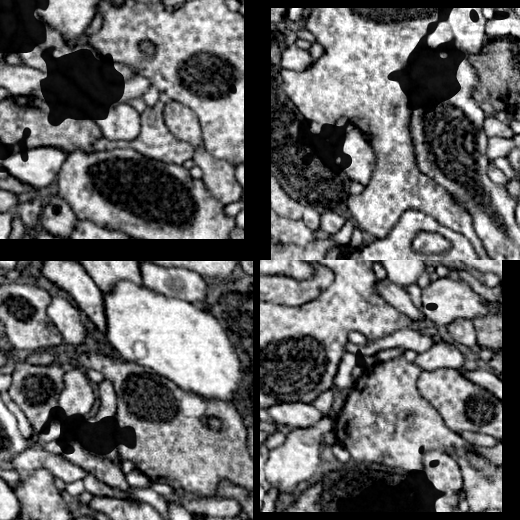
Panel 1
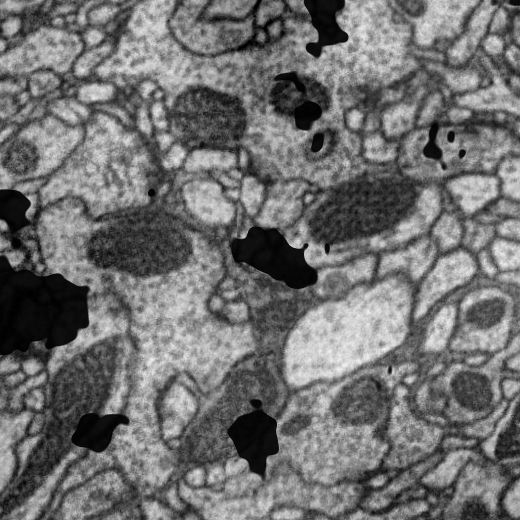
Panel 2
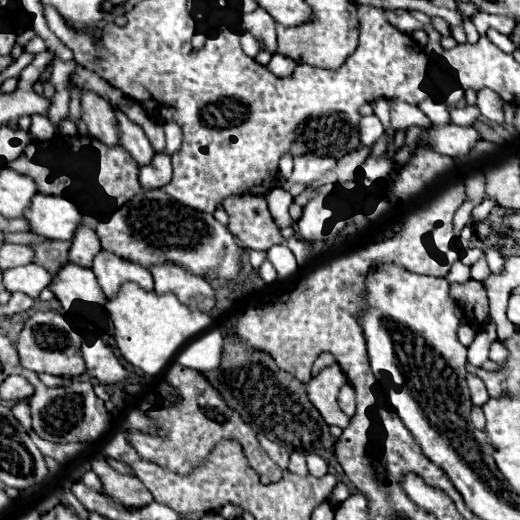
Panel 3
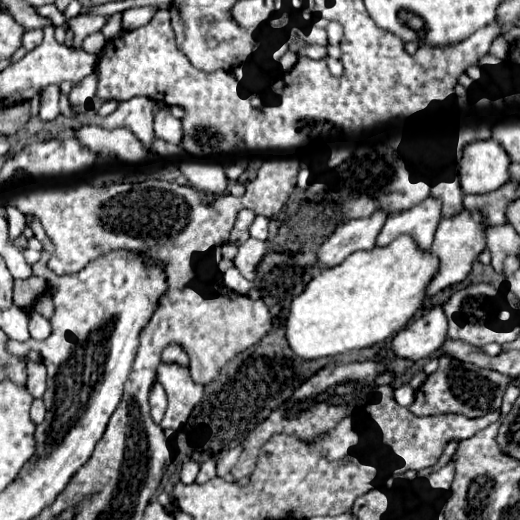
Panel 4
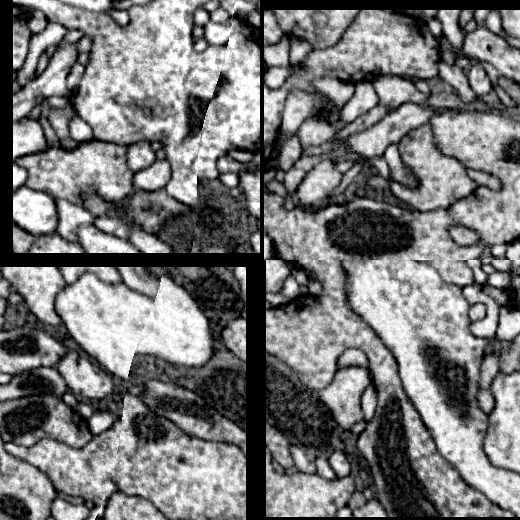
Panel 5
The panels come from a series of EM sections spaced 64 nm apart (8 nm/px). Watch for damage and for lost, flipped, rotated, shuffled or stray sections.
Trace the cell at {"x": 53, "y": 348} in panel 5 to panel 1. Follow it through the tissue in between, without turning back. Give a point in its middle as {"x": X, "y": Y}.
{"x": 22, "y": 308}

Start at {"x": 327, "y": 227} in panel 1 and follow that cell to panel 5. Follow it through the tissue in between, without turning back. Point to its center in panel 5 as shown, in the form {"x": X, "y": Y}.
{"x": 338, "y": 461}

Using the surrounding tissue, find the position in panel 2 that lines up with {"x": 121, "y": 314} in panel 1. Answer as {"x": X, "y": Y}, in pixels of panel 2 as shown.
{"x": 390, "y": 314}

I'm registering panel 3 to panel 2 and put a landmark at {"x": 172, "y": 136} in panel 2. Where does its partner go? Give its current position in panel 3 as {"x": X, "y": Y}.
{"x": 360, "y": 154}

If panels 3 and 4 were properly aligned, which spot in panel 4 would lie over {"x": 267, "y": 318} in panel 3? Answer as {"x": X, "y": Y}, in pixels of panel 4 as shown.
{"x": 233, "y": 308}

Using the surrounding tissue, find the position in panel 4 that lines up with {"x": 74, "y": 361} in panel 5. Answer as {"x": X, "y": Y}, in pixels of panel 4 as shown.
{"x": 424, "y": 327}

